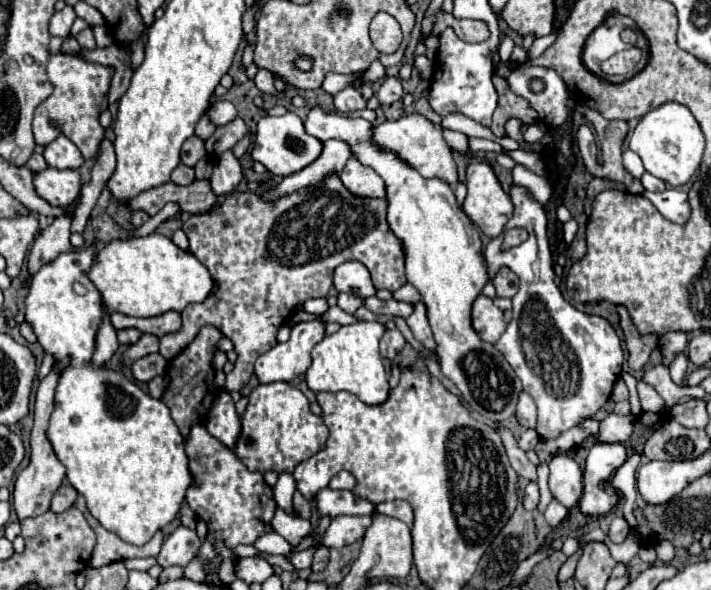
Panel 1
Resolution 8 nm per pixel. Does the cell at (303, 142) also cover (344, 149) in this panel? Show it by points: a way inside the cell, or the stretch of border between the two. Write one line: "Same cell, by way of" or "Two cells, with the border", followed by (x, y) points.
Two cells, with the border (284, 178), (297, 171), (301, 171), (301, 169), (313, 163), (322, 153), (323, 142)

